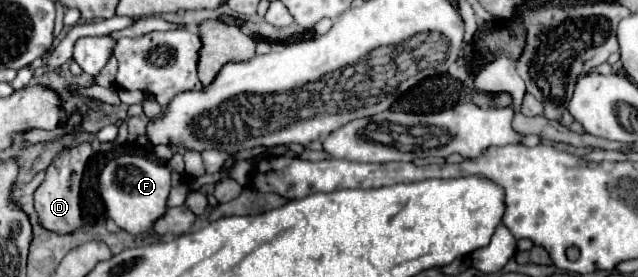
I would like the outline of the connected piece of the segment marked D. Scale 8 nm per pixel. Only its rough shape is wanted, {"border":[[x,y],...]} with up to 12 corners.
{"border":[[92,146],[50,162],[34,192],[40,224],[56,234],[84,226],[80,182]]}

